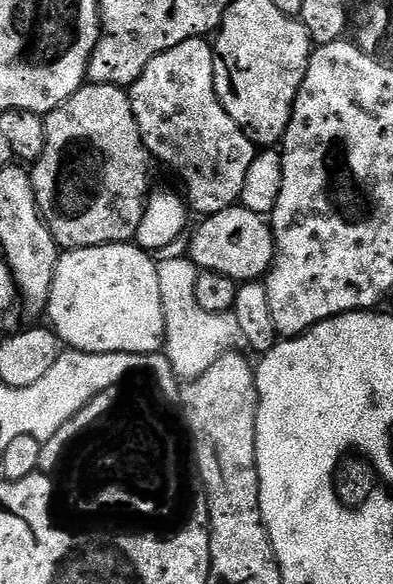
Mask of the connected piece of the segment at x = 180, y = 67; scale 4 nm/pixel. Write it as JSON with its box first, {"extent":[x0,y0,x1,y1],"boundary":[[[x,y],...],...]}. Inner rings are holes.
{"extent":[128,38,259,217],"boundary":[[[191,38],[187,42],[179,42],[179,46],[171,46],[171,50],[163,50],[151,62],[147,62],[147,70],[139,74],[139,78],[128,89],[131,110],[135,114],[135,122],[139,126],[139,134],[145,143],[145,150],[154,161],[166,164],[181,179],[185,187],[183,199],[198,217],[214,216],[219,210],[234,207],[243,194],[243,181],[247,178],[247,170],[259,151],[249,133],[241,129],[223,110],[215,90],[215,66],[213,65],[213,46],[208,39]]]}

